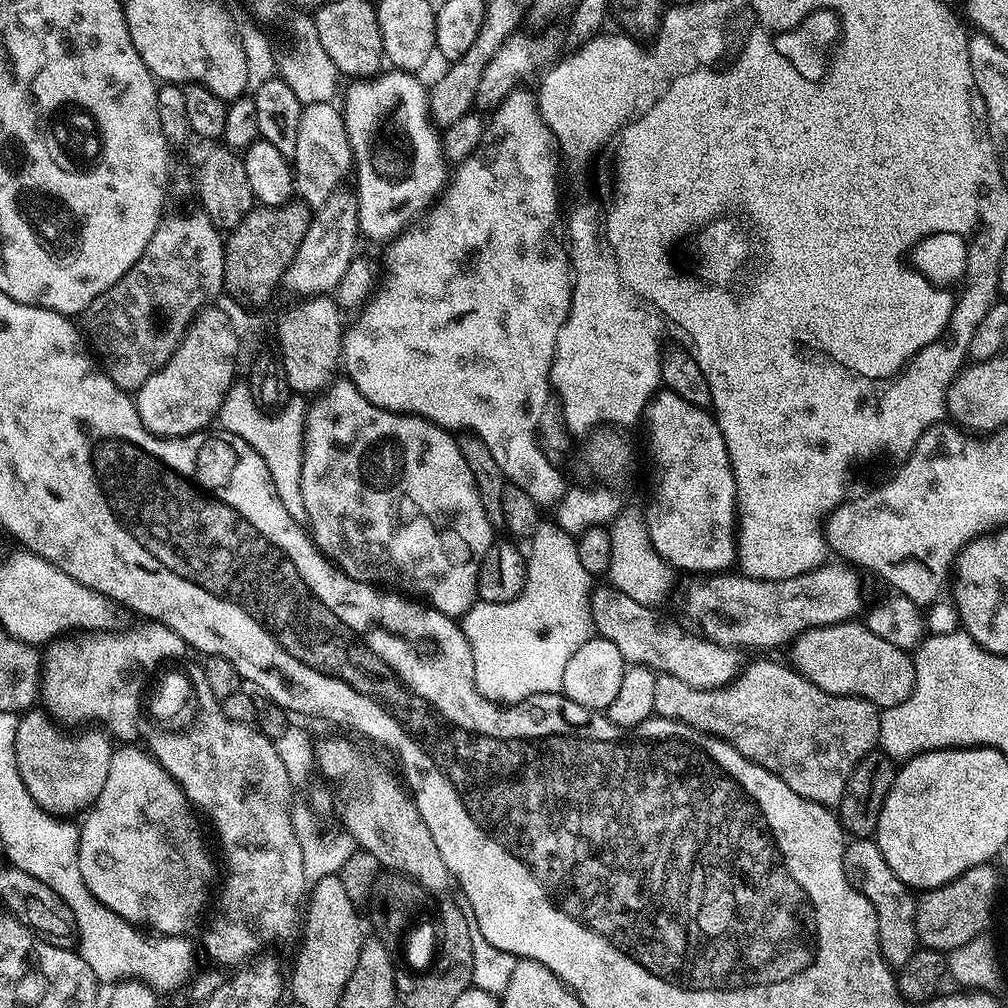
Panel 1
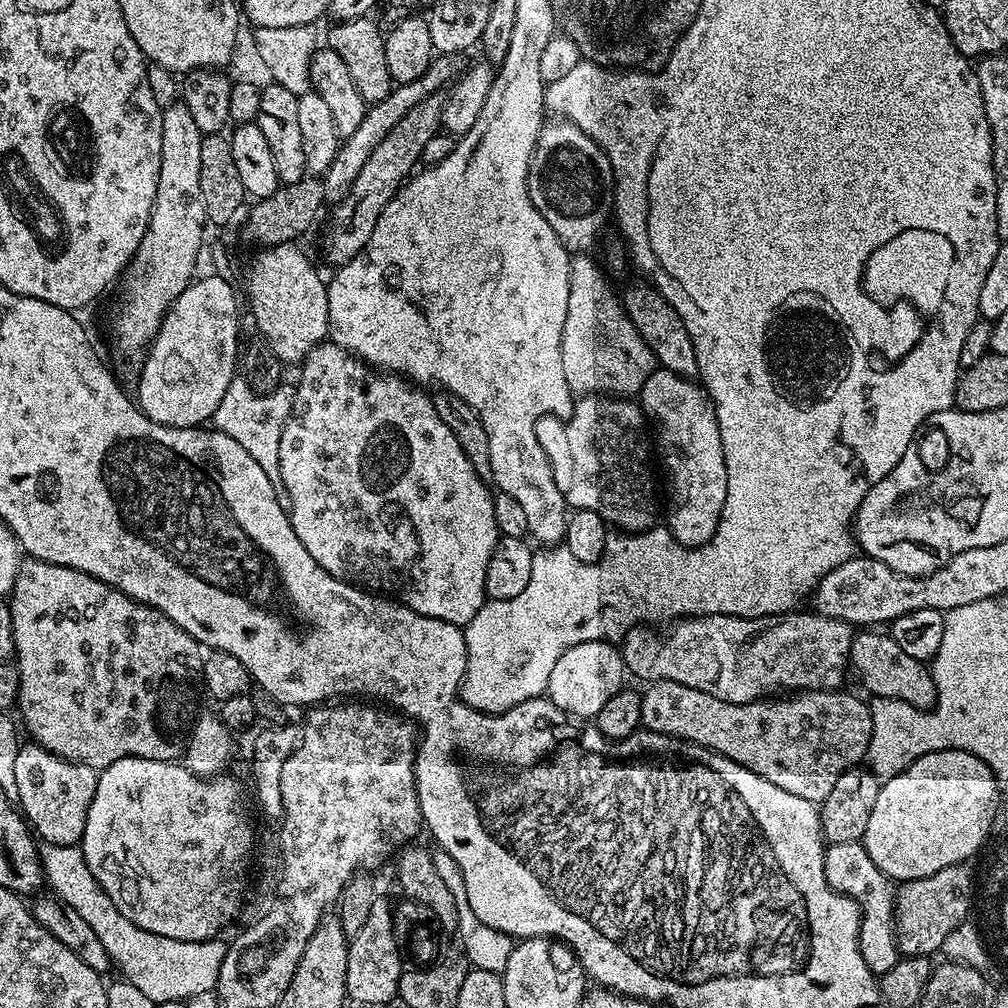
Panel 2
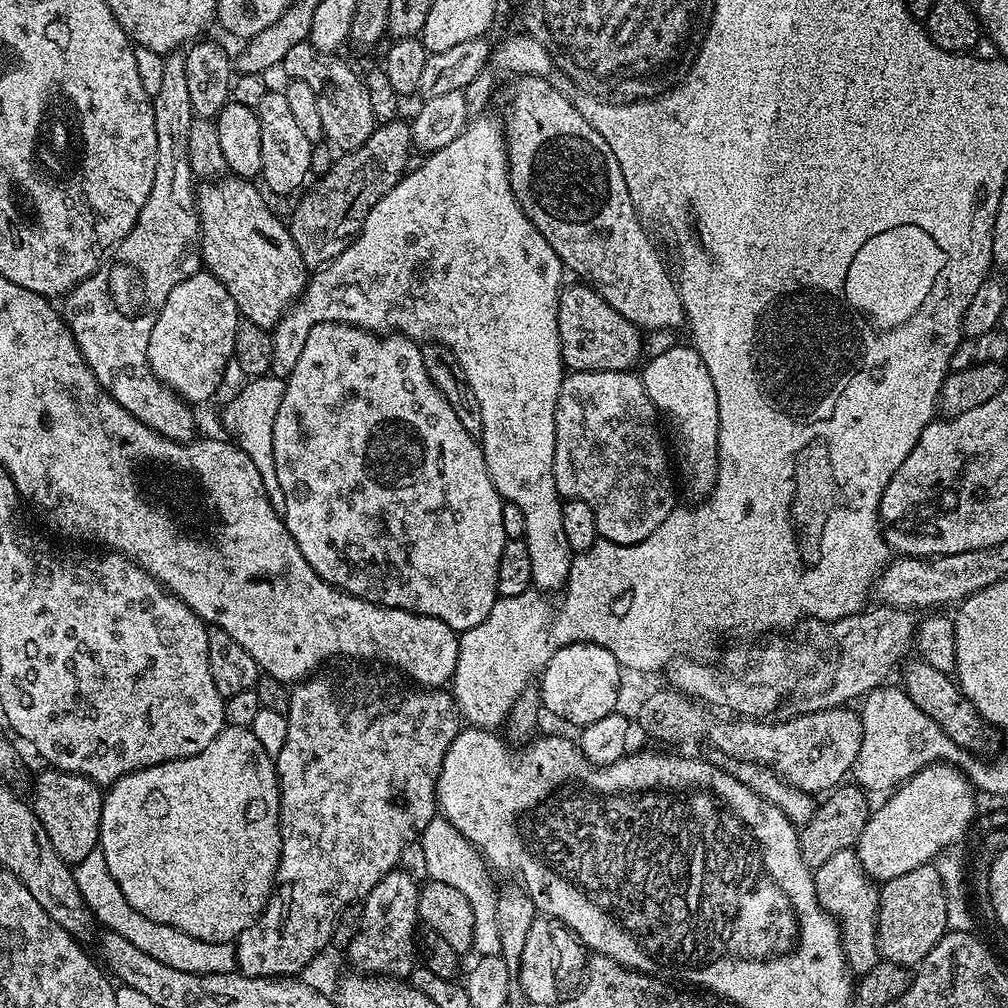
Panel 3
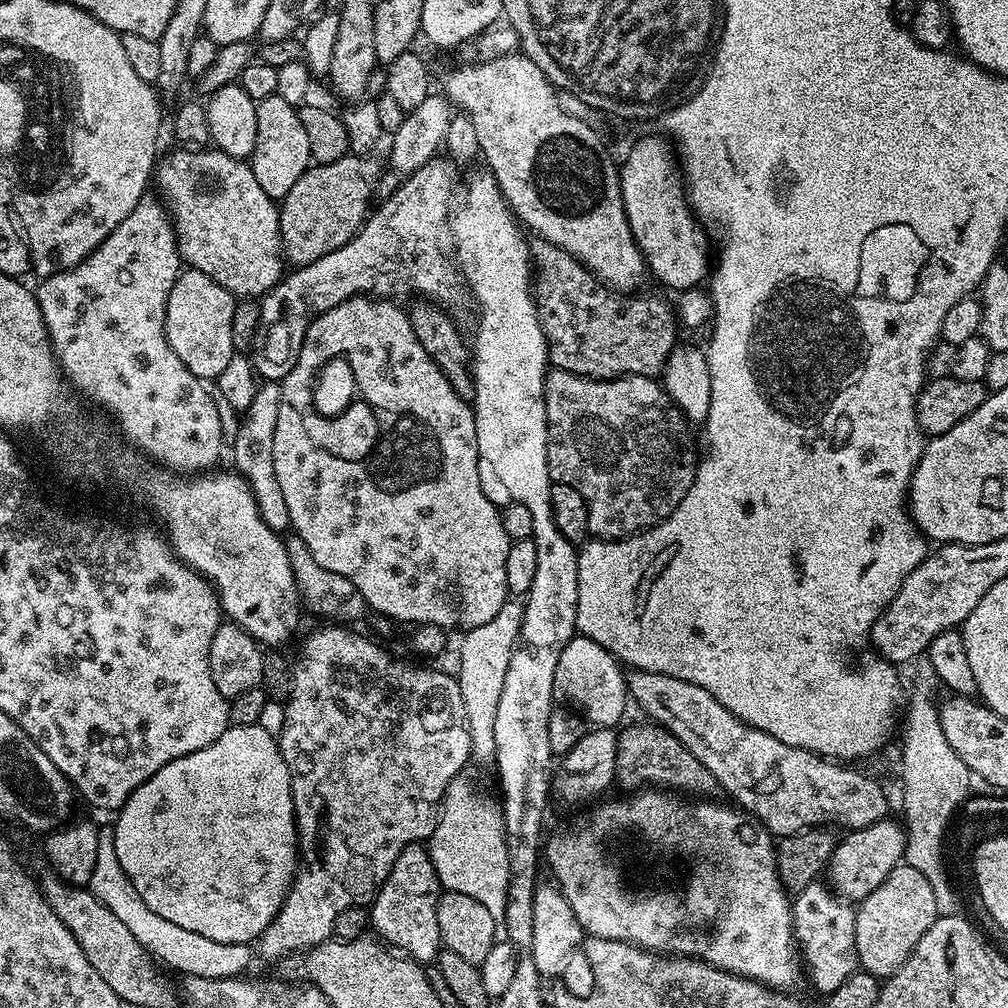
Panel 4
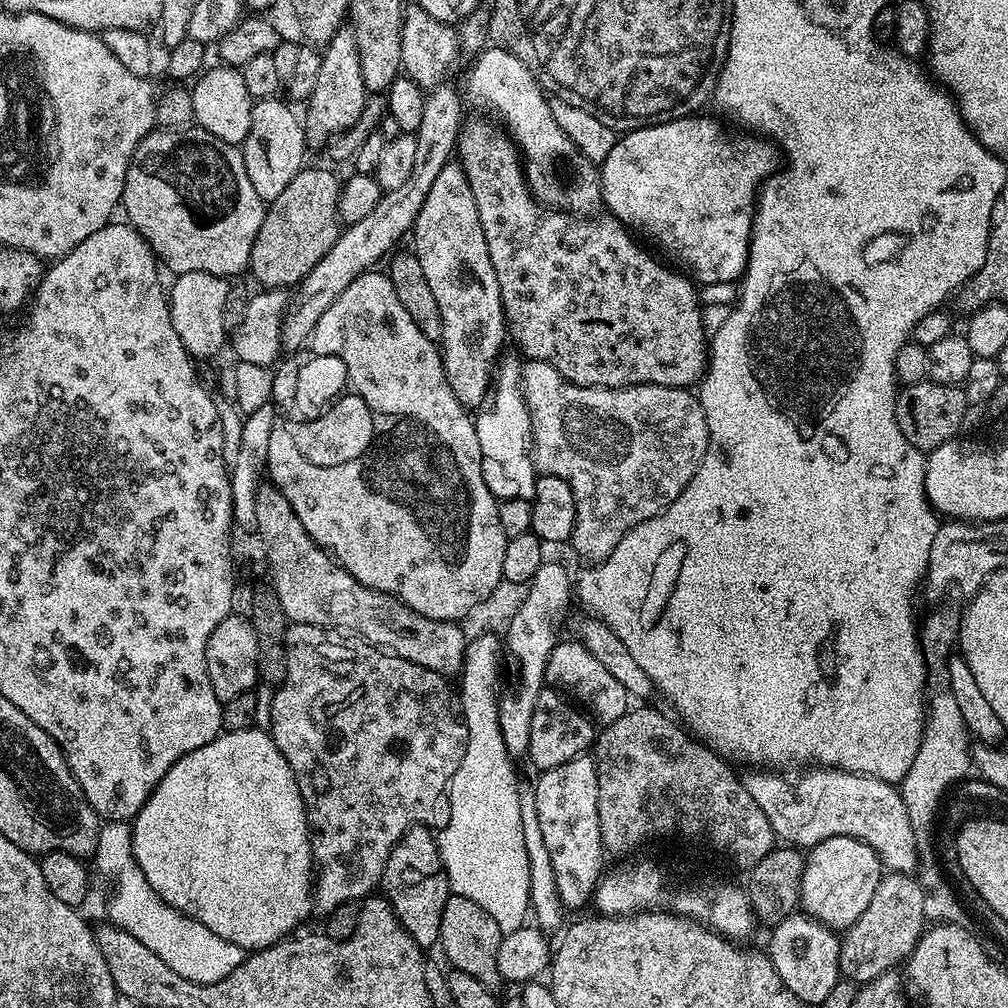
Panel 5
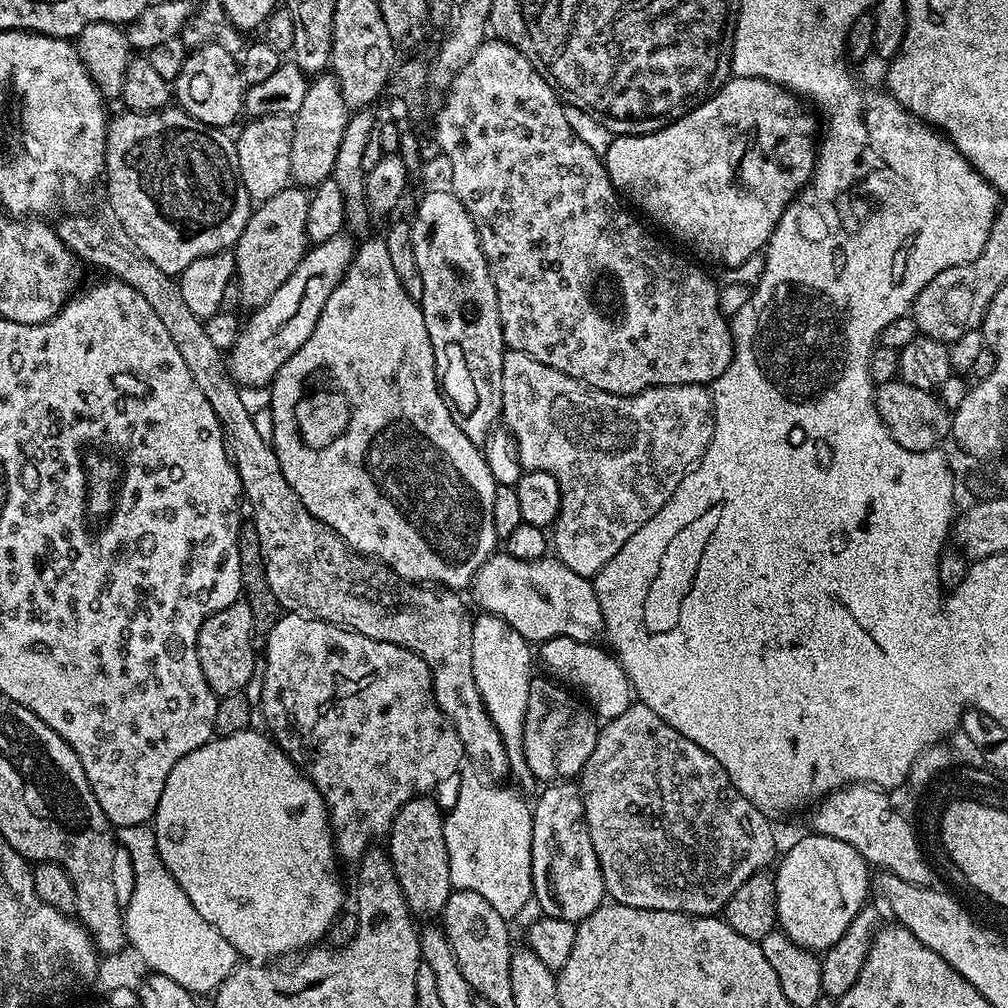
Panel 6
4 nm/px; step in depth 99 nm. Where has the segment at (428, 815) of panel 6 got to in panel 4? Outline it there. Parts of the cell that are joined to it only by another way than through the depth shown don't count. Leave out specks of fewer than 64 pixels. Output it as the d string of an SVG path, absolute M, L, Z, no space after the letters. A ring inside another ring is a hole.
M423 843L408 844L399 854L388 877L370 901L370 928L387 947L421 966L437 959L442 945L436 910L442 895L440 879Z

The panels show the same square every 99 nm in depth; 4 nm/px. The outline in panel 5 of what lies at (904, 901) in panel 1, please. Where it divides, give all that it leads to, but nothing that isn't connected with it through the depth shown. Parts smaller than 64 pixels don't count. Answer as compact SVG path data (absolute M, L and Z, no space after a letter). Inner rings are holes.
M797 910L778 922L771 929L766 955L768 961L778 970L778 978L802 1002L810 1006L819 1004L830 995L830 990L842 979L840 975L840 936L833 929L818 923L813 916Z

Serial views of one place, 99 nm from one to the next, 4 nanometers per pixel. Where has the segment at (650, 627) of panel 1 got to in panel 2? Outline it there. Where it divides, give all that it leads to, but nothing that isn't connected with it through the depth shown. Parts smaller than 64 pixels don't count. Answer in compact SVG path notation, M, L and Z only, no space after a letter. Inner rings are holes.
M793 610L778 616L757 616L755 618L749 618L747 616L690 616L675 621L675 623L669 627L672 629L670 629L665 636L659 636L659 634L656 633L659 631L649 630L644 626L637 626L630 629L629 632L624 635L622 641L624 666L631 675L633 672L634 675L641 676L644 682L651 682L653 680L682 682L682 686L690 686L690 690L702 690L702 694L710 694L710 698L722 698L722 702L730 702L731 704L749 704L755 700L763 700L771 697L773 694L784 694L787 692L795 694L805 690L809 692L823 692L825 690L839 689L841 685L843 685L840 683L844 680L844 668L846 672L852 655L853 625L847 624L844 620L835 620L829 616L822 616L815 610L809 610L809 612L800 611L801 610Z

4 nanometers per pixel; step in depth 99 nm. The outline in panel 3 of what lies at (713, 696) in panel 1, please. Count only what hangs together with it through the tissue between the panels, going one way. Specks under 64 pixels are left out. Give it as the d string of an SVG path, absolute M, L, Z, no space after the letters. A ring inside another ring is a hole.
M665 686L643 703L638 721L649 741L661 740L664 746L680 744L683 740L700 740L708 732L709 742L722 755L733 756L736 762L764 764L783 777L784 782L811 794L835 789L851 773L852 763L858 758L858 746L862 746L860 713L848 706L809 716L793 716L791 720L779 722L728 718L732 720L712 724L707 711L709 709L703 703Z

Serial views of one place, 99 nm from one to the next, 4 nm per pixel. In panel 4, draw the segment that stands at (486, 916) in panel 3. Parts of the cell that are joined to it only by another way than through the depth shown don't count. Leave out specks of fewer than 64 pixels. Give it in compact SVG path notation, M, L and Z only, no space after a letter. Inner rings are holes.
M464 779L451 780L444 792L436 829L426 844L428 856L440 879L441 889L467 894L468 897L474 898L474 902L482 902L482 906L486 906L492 916L500 918L504 915L504 907L508 901L508 855L504 841L504 813L495 799L487 800L470 781Z

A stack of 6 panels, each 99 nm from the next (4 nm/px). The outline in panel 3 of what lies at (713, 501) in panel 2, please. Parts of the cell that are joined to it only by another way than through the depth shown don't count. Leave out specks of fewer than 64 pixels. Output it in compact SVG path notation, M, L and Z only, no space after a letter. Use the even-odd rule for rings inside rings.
M677 343L674 348L651 357L649 364L643 365L642 379L650 402L666 425L675 471L678 476L680 471L696 498L703 498L712 491L718 472L718 394L714 382L710 382L706 362L702 362L695 347L685 344Z

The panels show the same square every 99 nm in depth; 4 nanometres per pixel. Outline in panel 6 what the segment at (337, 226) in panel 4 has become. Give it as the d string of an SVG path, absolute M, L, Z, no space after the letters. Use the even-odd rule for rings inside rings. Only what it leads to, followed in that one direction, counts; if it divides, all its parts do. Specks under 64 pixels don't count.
M299 186L283 188L274 198L259 201L253 207L250 218L246 222L246 230L238 238L234 249L236 257L235 287L240 287L240 300L255 310L263 306L294 274L298 262L302 262L304 253L310 247L308 239L308 201L309 193Z

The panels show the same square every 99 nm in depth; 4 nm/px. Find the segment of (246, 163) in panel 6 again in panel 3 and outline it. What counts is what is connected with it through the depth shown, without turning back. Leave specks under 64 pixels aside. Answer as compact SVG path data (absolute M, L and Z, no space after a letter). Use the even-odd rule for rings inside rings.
M269 90L266 98L258 102L256 117L262 130L262 170L259 179L264 180L263 187L276 196L288 196L296 191L299 193L305 187L304 179L308 180L310 176L314 142L306 138L306 133L298 127L298 122L290 111L290 105L286 103L284 91Z

